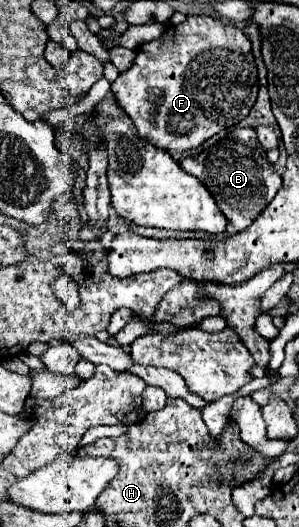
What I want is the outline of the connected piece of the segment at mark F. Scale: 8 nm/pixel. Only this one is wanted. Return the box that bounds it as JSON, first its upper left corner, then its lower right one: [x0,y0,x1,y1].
[112,16,258,152]

